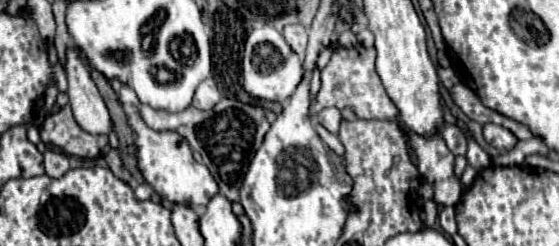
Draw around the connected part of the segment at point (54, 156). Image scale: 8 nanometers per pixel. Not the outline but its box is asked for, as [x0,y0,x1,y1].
[44,151,70,177]

